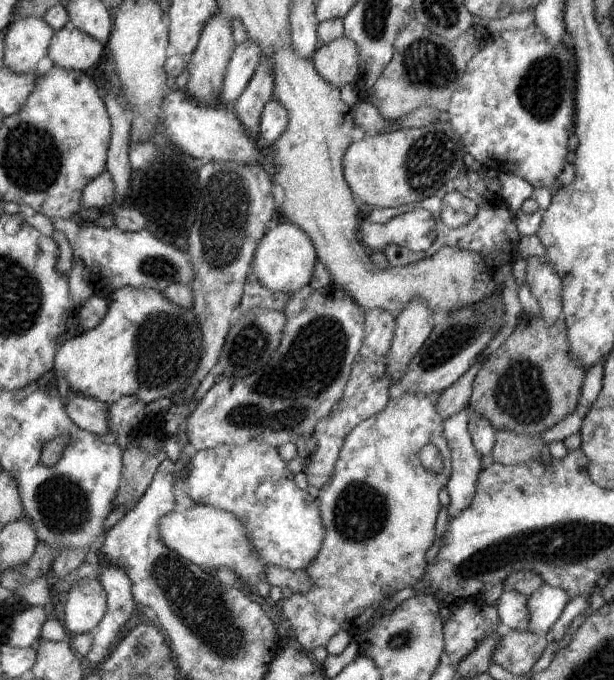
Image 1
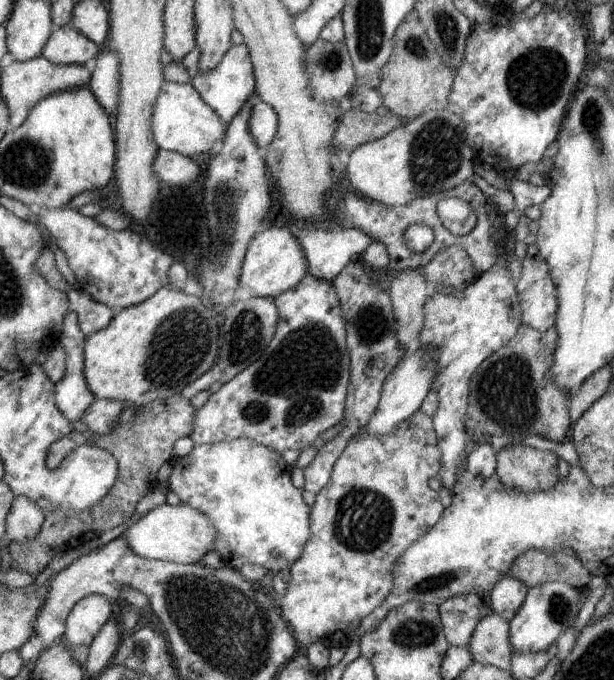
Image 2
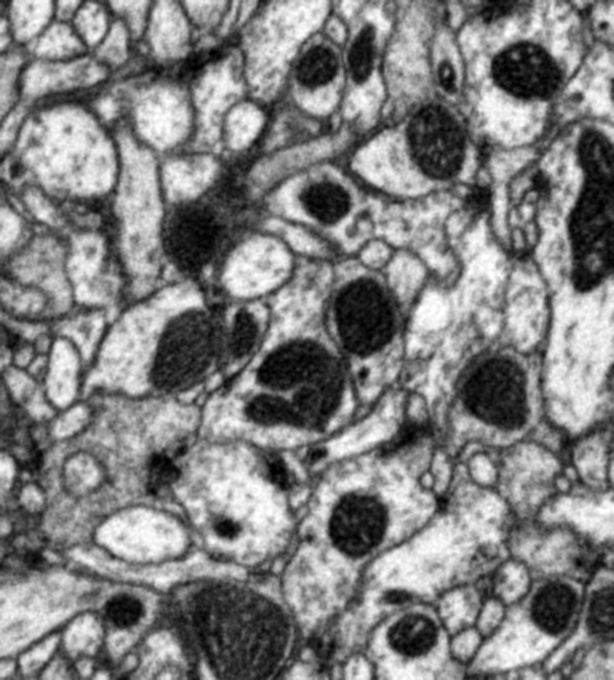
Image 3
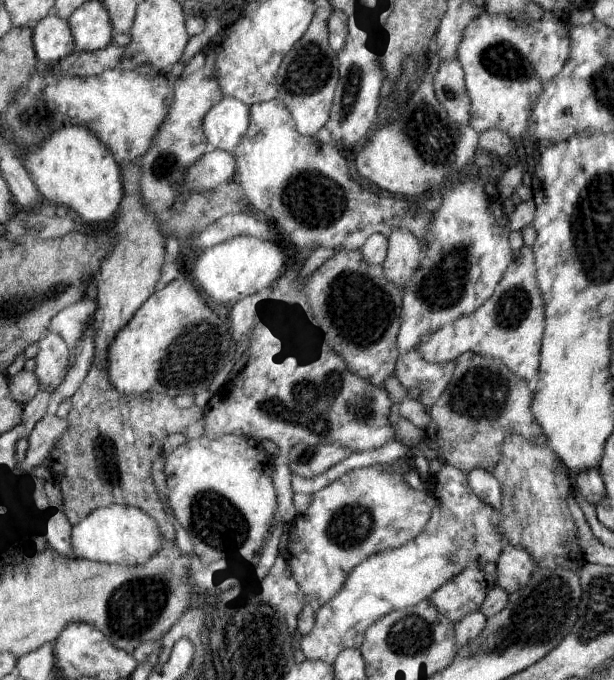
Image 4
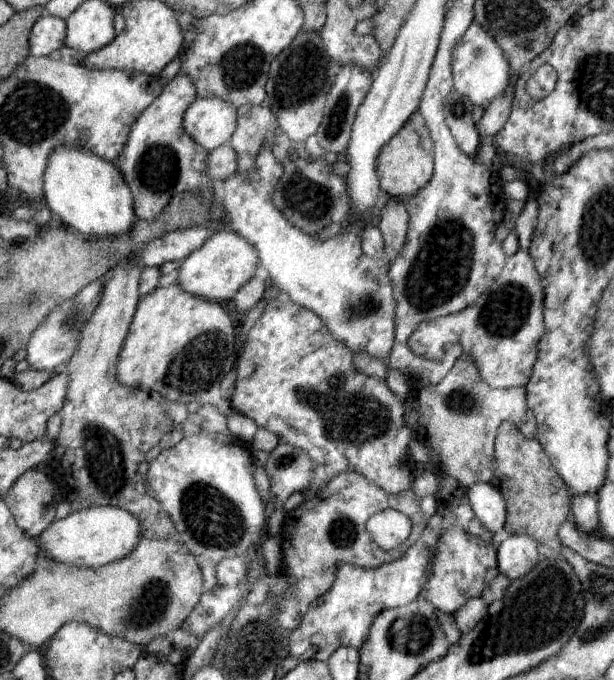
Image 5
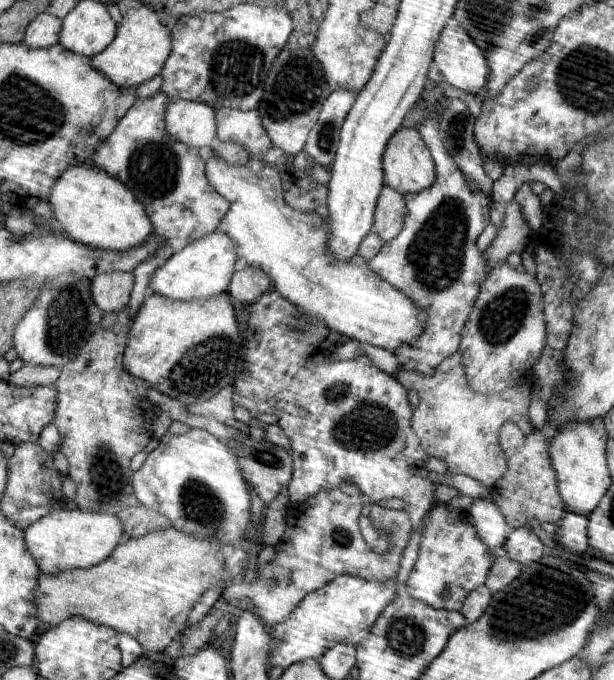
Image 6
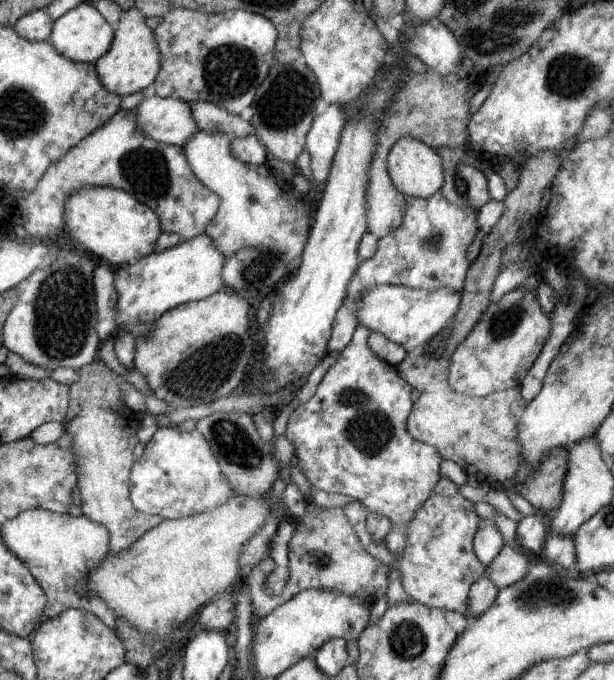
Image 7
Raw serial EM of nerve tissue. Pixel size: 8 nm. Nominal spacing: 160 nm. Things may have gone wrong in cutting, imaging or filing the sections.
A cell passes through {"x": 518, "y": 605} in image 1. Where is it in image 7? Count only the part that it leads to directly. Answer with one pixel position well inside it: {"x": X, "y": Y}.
{"x": 532, "y": 532}

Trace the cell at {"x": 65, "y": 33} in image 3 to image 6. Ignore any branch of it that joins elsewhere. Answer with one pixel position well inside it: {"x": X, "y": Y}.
{"x": 45, "y": 32}

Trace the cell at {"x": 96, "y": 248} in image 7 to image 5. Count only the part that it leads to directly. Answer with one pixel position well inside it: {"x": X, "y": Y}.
{"x": 92, "y": 197}

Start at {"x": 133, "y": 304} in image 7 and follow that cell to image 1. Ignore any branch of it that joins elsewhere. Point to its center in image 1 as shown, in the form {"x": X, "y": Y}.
{"x": 285, "y": 260}

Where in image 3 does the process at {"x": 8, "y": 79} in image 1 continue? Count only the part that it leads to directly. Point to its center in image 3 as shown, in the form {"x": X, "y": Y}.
{"x": 41, "y": 79}

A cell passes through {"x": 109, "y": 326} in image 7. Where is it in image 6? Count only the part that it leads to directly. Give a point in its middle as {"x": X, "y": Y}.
{"x": 111, "y": 292}

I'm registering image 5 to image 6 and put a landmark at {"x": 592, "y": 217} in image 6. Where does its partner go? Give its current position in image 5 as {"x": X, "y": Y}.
{"x": 592, "y": 217}

